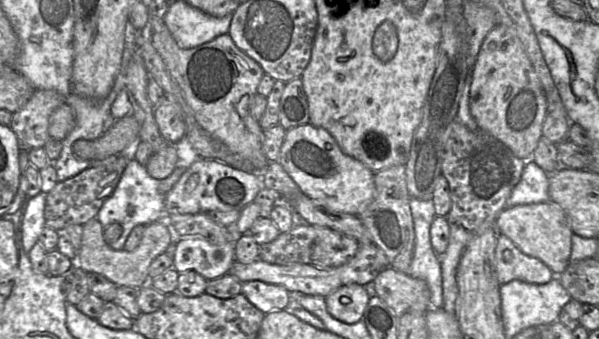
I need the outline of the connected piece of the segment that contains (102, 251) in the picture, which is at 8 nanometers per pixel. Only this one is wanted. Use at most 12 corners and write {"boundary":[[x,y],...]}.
{"boundary":[[166,221],[146,225],[135,250],[114,250],[104,226],[83,225],[75,263],[117,286],[149,283],[153,260],[175,236]]}

